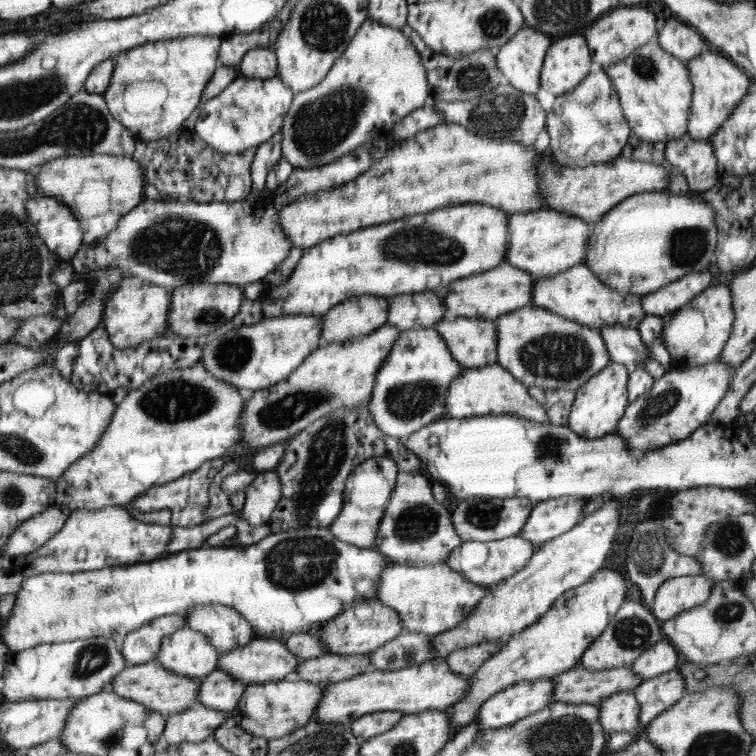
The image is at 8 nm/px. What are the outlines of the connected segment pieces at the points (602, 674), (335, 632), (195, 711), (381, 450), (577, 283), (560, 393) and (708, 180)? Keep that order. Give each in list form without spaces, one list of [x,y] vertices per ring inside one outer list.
[[[580,664],[553,677],[554,700],[561,703],[599,705],[617,692],[633,691],[643,678],[630,667],[589,671]]]
[[[371,598],[364,601],[355,601],[354,605],[341,613],[339,617],[335,617],[328,623],[319,624],[312,628],[311,633],[314,631],[320,634],[320,642],[328,650],[328,655],[344,656],[369,655],[387,645],[404,630],[403,622],[396,610],[392,610],[390,606],[384,606],[382,601],[376,598]]]
[[[202,703],[193,705],[184,710],[184,712],[179,712],[179,714],[166,717],[167,725],[164,726],[164,738],[170,745],[177,745],[183,742],[204,742],[209,737],[213,738],[216,730],[226,723],[226,718],[224,717],[226,717],[225,712],[209,709]]]
[[[369,407],[351,408],[350,410],[338,409],[327,417],[316,419],[302,432],[298,433],[287,443],[283,457],[274,469],[282,482],[283,496],[276,505],[275,512],[268,522],[270,530],[274,534],[293,531],[303,528],[329,527],[342,510],[345,491],[345,482],[348,475],[364,460],[384,456],[395,459],[399,465],[399,472],[420,472],[421,462],[419,458],[410,452],[405,445],[404,438],[388,436],[383,433],[374,422]]]
[[[580,263],[566,272],[536,278],[533,305],[600,330],[604,326],[616,325],[637,329],[642,319],[647,316],[642,299],[641,295],[613,291],[588,268],[588,265]]]
[[[527,387],[528,393],[546,409],[547,418],[552,424],[567,425],[575,392],[563,389]]]
[[[685,134],[666,143],[665,157],[686,176],[689,188],[704,192],[720,180],[717,158],[708,141],[698,141]]]

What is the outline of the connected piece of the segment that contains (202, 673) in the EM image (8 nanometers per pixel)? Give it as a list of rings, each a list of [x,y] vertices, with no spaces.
[[[185,627],[166,638],[156,660],[173,673],[203,678],[218,668],[221,656],[207,635]]]

